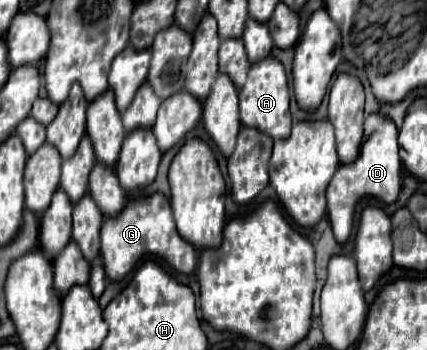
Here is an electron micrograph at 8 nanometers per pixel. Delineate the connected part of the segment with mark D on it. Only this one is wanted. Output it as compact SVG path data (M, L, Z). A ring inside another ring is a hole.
M382 120L378 122L376 132L362 144L356 162L342 164L328 186L328 192L326 192L328 220L332 224L338 244L346 244L346 240L350 238L354 228L352 222L354 222L356 204L362 198L372 196L386 204L392 204L398 200L400 186L402 186L402 162L398 156L398 128L394 126L392 120Z

